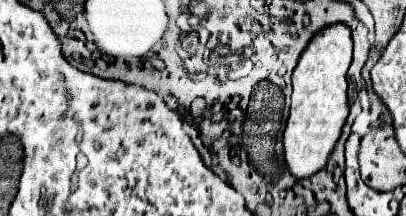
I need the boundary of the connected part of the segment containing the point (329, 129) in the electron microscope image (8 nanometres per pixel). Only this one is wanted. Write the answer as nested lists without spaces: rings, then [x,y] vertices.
[[[332,24],[322,34],[316,34],[310,46],[302,52],[292,74],[292,102],[286,128],[282,134],[284,166],[296,180],[304,180],[322,170],[342,136],[348,120],[348,84],[346,72],[352,62],[352,38],[344,24]]]

